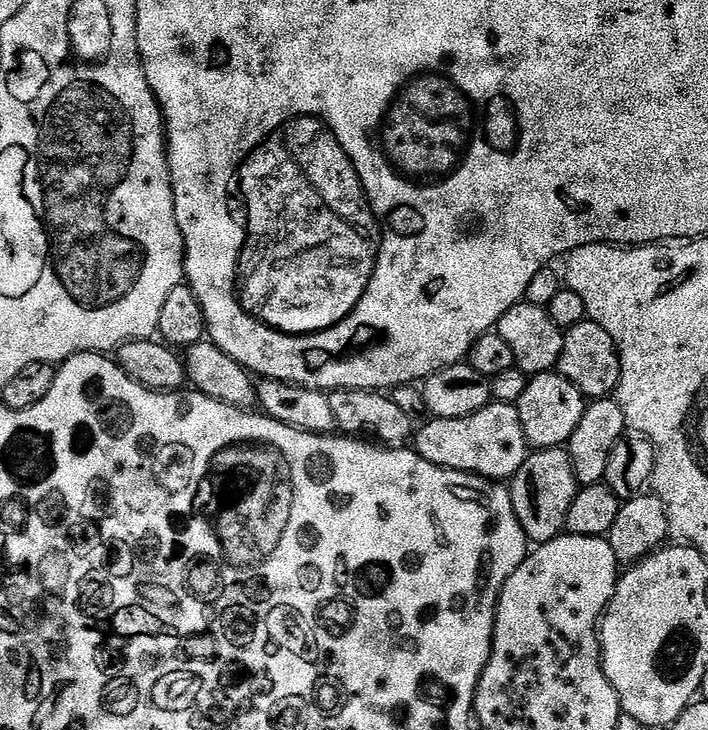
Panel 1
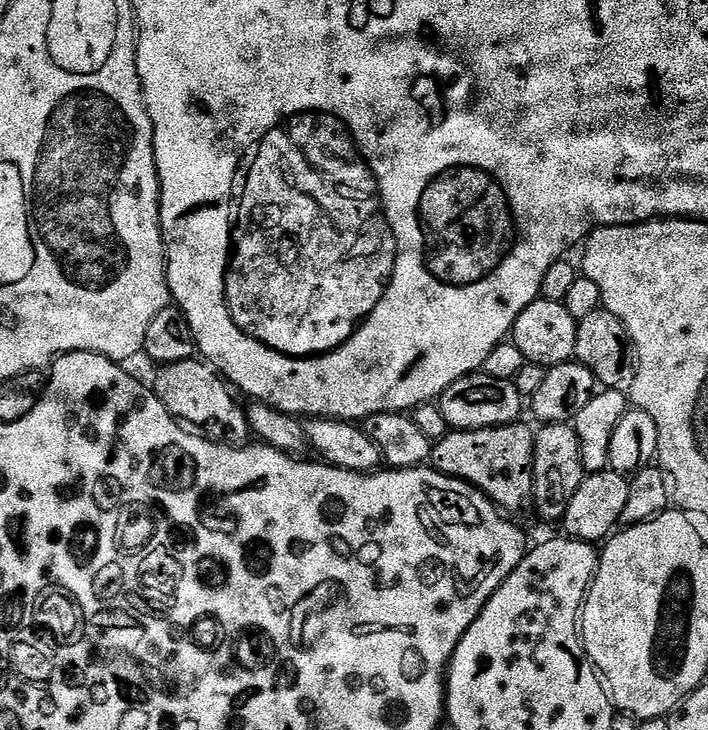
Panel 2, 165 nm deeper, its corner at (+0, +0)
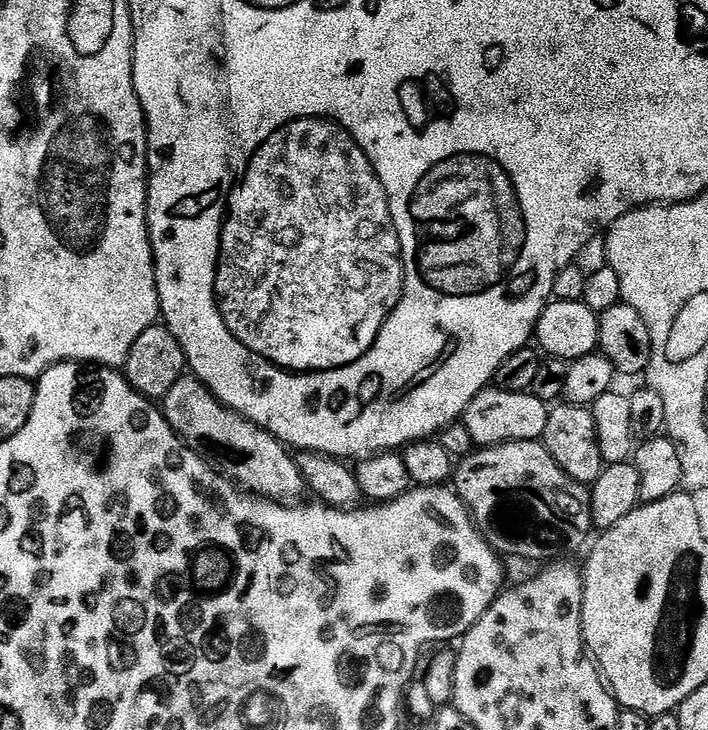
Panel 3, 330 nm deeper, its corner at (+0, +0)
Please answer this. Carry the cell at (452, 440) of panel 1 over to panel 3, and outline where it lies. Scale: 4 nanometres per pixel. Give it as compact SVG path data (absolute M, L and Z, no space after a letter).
M540 440L493 444L491 448L477 447L455 465L454 491L468 507L485 542L505 557L521 556L524 560L560 562L571 557L568 556L571 552L578 551L584 539L594 532L589 485L574 482L574 478L570 478L570 474L566 474L554 458L550 458Z

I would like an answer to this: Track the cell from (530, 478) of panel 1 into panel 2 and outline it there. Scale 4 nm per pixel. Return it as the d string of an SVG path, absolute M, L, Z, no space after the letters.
M571 423L546 424L534 432L534 454L532 455L532 503L534 512L544 520L563 521L566 506L574 498L578 486L582 486L586 475L579 449L578 434Z

